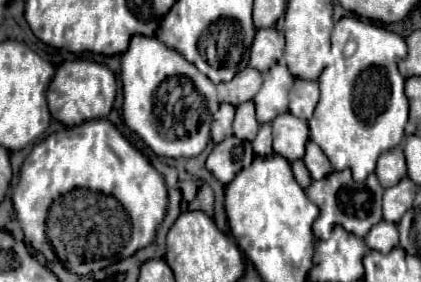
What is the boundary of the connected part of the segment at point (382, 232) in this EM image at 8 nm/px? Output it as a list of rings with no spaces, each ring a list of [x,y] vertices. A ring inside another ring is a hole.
[[[379,221],[379,223],[373,225],[373,229],[365,235],[365,243],[369,245],[369,249],[381,251],[381,253],[389,253],[393,247],[399,245],[397,225],[395,225],[395,223],[389,223],[389,221]]]

